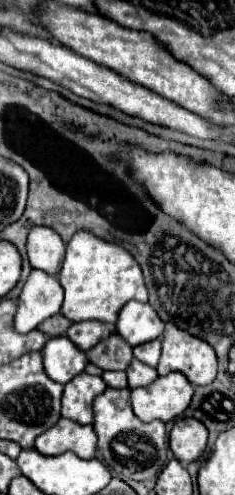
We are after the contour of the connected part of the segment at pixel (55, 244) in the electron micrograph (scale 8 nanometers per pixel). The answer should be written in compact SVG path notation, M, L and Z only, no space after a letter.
M35 226L27 238L27 256L31 268L57 276L63 264L65 244L55 230L45 226Z

